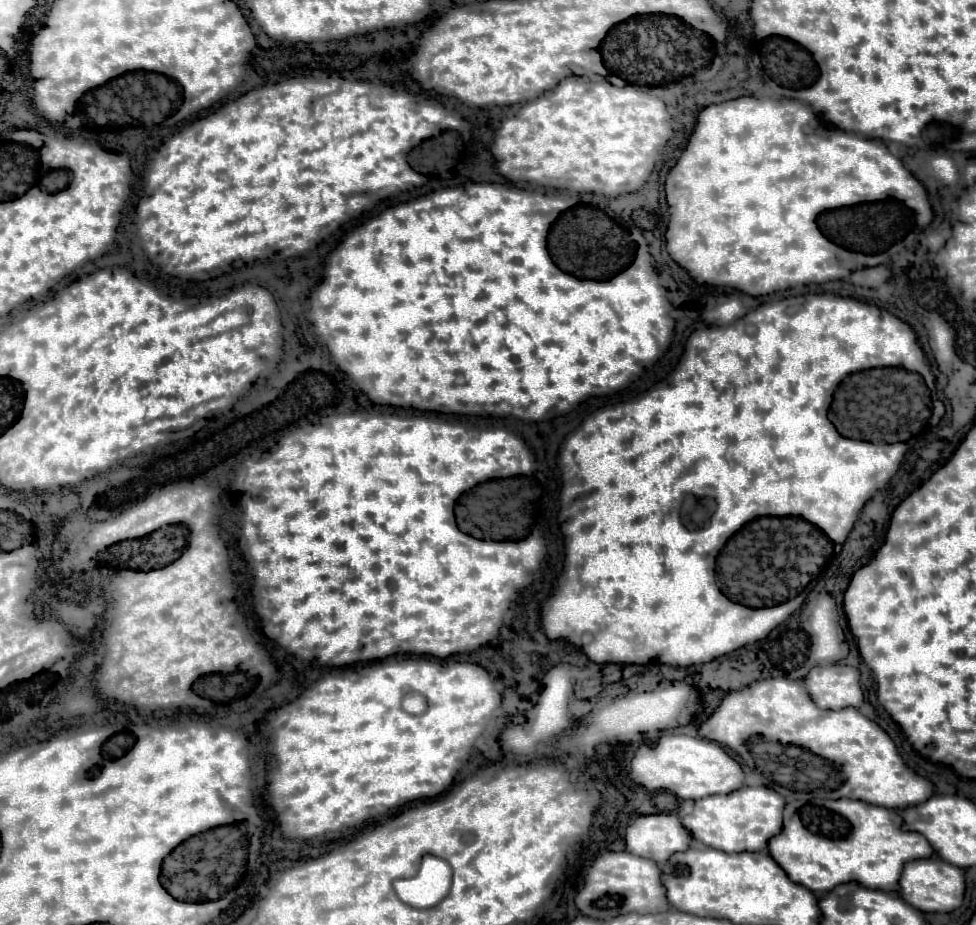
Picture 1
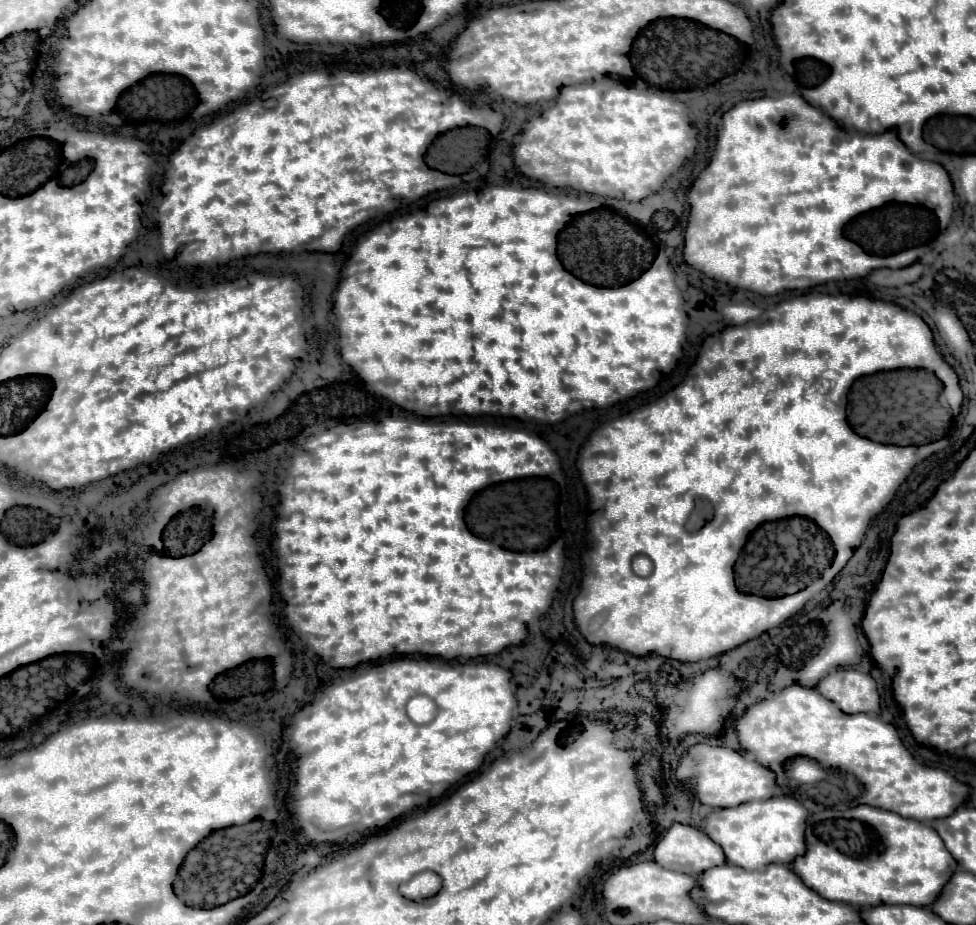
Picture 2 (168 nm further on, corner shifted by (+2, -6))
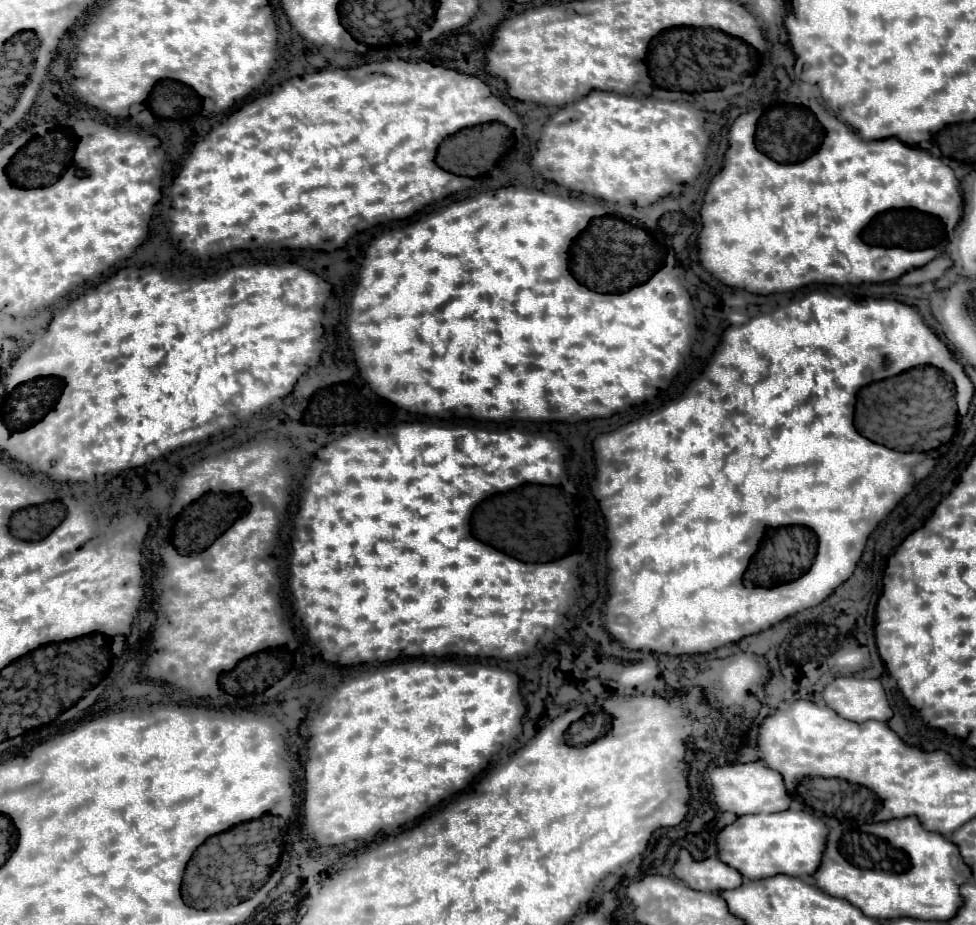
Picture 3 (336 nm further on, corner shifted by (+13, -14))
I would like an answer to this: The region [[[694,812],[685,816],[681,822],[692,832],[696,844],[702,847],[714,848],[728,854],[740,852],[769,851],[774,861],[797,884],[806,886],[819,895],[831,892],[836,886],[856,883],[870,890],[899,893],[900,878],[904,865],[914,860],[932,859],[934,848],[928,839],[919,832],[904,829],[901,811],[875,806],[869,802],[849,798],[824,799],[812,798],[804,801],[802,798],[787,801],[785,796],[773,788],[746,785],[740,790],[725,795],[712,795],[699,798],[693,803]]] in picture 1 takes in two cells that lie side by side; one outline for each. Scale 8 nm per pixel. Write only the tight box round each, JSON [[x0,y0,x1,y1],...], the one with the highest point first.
[[681,785,787,854],[768,798,935,895]]

